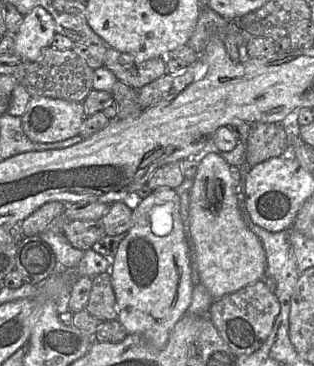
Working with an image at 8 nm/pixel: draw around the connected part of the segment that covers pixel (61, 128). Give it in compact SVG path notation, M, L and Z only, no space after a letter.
M43 96L31 97L21 116L24 133L32 141L41 143L79 135L85 119L83 102Z

